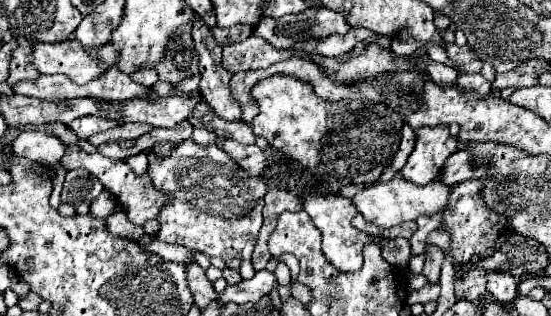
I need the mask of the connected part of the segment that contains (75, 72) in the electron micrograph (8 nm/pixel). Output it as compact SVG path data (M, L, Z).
M76 39L54 45L48 43L34 45L34 65L44 75L62 73L78 85L84 85L104 75L100 63L94 57L90 57Z

